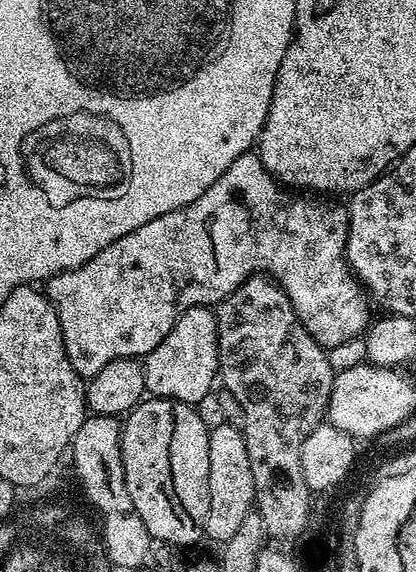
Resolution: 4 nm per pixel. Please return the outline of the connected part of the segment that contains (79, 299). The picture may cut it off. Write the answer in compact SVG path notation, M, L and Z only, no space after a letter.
M252 151L245 152L239 158L235 158L235 162L231 162L229 169L218 180L211 182L211 186L207 186L207 190L203 190L203 194L199 194L199 198L195 198L195 202L191 202L179 210L171 210L171 214L151 218L151 222L139 226L139 230L111 242L111 246L107 246L103 250L99 250L99 254L95 254L95 258L91 258L91 262L78 268L72 268L70 272L60 272L49 277L43 291L57 311L59 326L63 330L67 358L71 362L71 366L81 377L88 378L99 374L99 370L103 370L103 366L107 366L107 362L115 362L119 358L144 358L151 350L155 350L155 346L159 346L159 342L163 342L163 338L167 338L167 334L171 334L175 322L187 310L220 304L247 278L258 274L264 274L276 280L284 288L287 298L291 298L291 306L295 306L295 314L301 319L303 326L311 334L311 338L315 338L315 342L319 342L322 348L330 350L349 339L360 337L371 324L371 317L369 318L371 297L360 280L354 276L353 269L349 266L349 259L345 257L345 243L349 234L349 209L344 203L336 204L333 200L336 199L326 198L321 194L302 194L300 191L282 186L277 177L263 166L260 155L254 154Z

